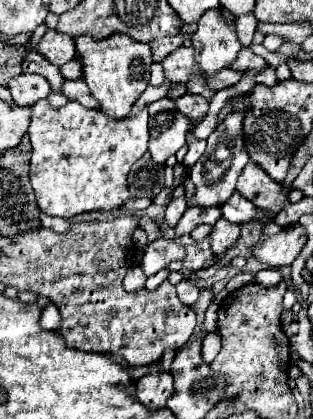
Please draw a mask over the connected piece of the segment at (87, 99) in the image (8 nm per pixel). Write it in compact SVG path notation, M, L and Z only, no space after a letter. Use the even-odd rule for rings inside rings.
M82 78L78 80L64 80L62 82L62 94L68 100L76 100L86 108L96 108L96 100L92 100L92 96L88 96L88 86L84 84Z

